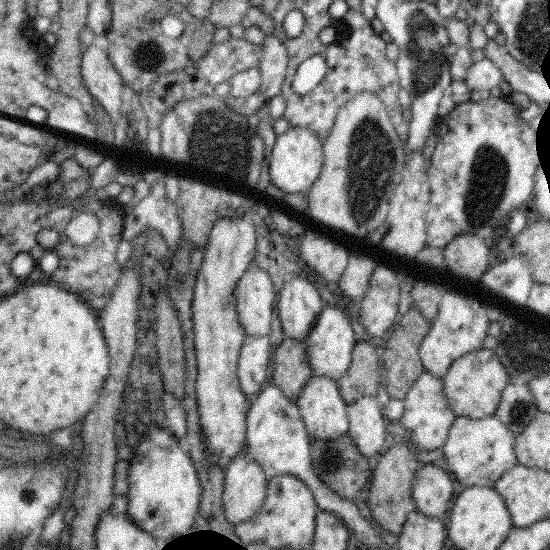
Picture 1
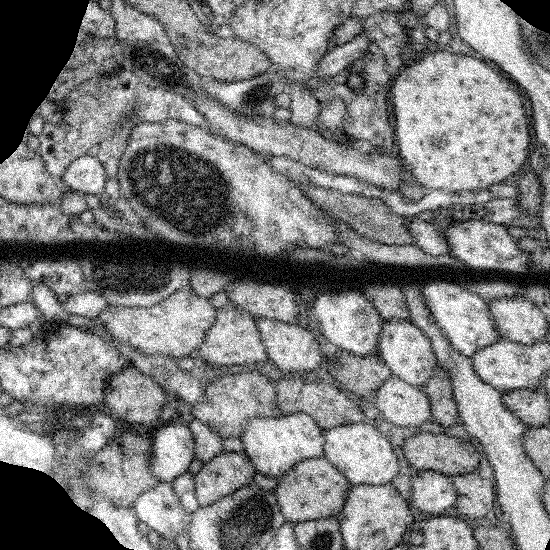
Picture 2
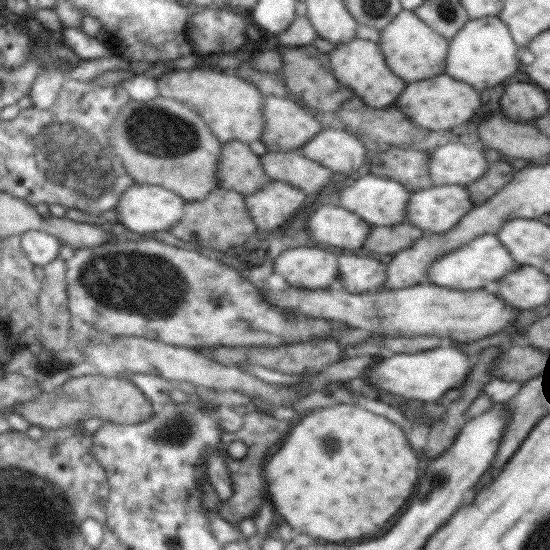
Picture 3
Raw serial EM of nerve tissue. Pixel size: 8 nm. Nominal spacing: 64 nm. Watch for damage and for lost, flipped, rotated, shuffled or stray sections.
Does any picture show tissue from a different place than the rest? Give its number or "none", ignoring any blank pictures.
none

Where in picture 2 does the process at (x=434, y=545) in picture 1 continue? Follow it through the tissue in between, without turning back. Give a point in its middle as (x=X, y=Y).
(x=476, y=497)

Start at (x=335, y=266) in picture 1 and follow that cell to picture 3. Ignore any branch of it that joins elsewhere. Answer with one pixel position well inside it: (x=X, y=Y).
(x=269, y=208)

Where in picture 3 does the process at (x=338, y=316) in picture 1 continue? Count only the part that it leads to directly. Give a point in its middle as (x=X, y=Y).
(x=383, y=202)

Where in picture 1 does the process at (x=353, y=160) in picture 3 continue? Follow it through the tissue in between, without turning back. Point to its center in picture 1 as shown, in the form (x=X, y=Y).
(x=379, y=307)

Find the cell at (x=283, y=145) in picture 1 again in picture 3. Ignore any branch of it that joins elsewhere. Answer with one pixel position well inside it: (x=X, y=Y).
(x=145, y=208)

